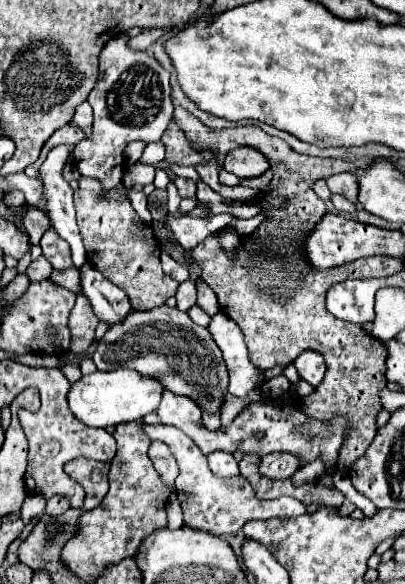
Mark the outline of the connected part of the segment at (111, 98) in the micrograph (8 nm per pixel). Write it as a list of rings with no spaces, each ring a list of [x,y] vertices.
[[[120,34],[112,38],[100,52],[100,74],[94,90],[88,96],[94,108],[92,134],[80,140],[74,148],[74,164],[82,176],[92,176],[102,182],[102,190],[108,192],[122,182],[120,164],[124,164],[124,142],[156,142],[164,134],[172,120],[170,102],[170,74],[146,52],[134,52],[126,46],[128,36]]]

